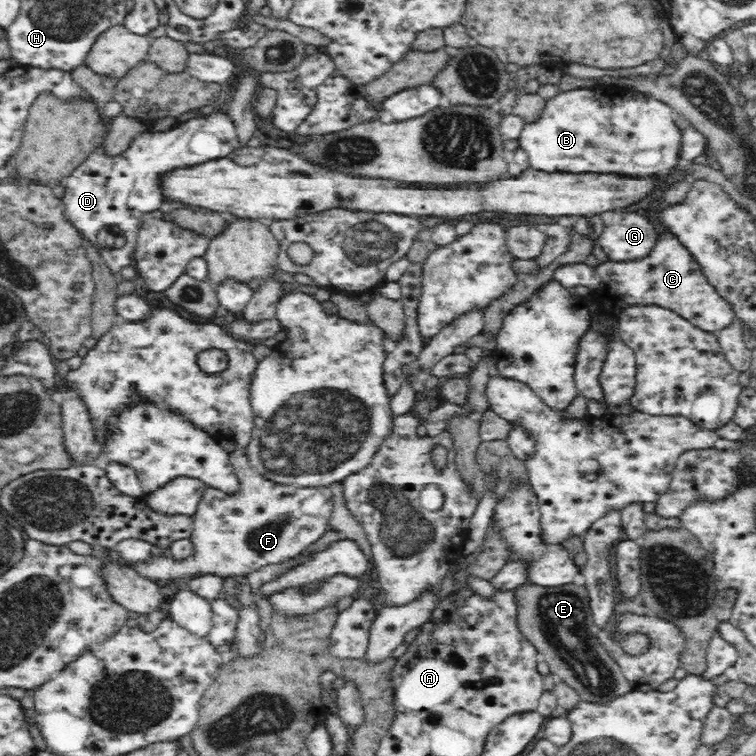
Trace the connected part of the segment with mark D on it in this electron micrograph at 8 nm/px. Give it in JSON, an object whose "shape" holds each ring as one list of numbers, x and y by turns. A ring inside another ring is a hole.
{"shape":[[221,110,182,122,166,132,138,136,129,150,116,158,106,157,102,149,96,150,63,180,66,192,61,201,66,207,66,216,98,249,110,275,119,278,119,272,135,260,138,233,144,217,158,211,163,203,162,193,158,189,158,176,176,166,192,166,227,157,238,145,237,138,233,118],[106,228,116,228,126,242,120,248,104,248,98,242,98,234]]}

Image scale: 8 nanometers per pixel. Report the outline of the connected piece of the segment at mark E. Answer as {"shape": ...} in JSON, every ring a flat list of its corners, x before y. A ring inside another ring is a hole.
{"shape":[[574,583,566,584,566,586,558,585,556,588,544,588,528,584,518,587,516,591,518,611,520,611,520,616,518,616,520,630,539,650,541,659,547,662,556,679,575,688,582,700,590,702,608,702,620,694,631,691,630,681,624,676,621,666,596,635,594,612,585,586,578,586]]}

